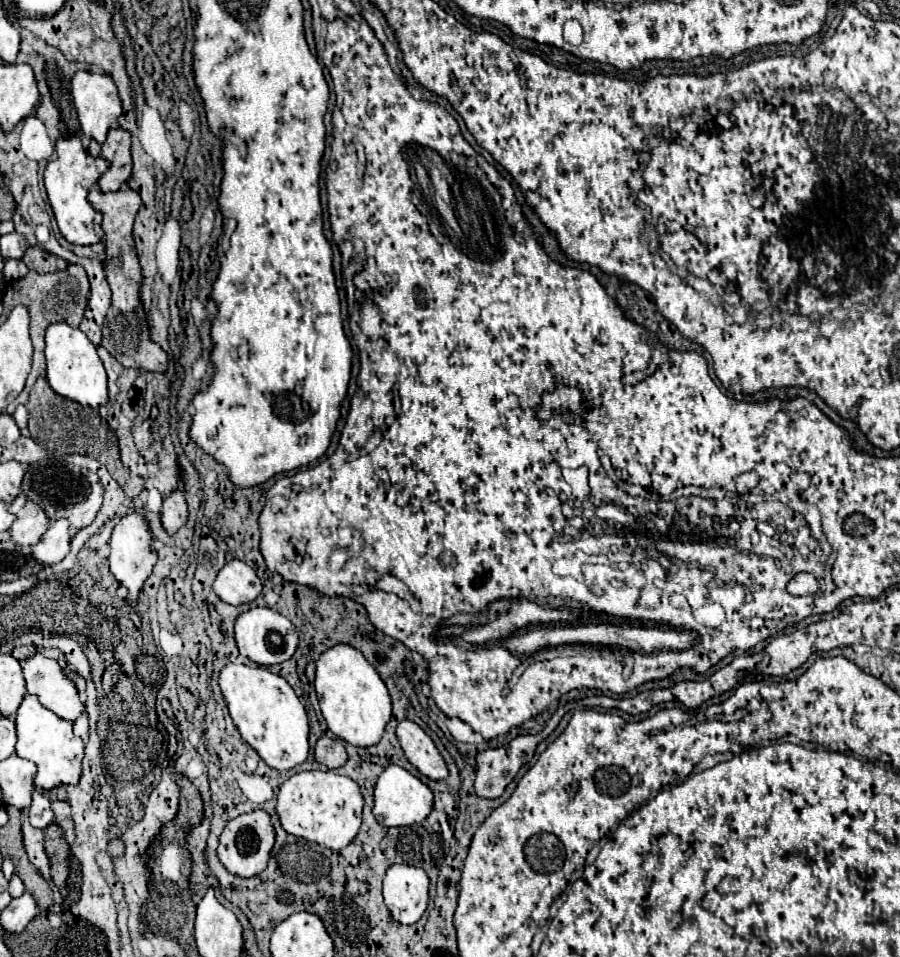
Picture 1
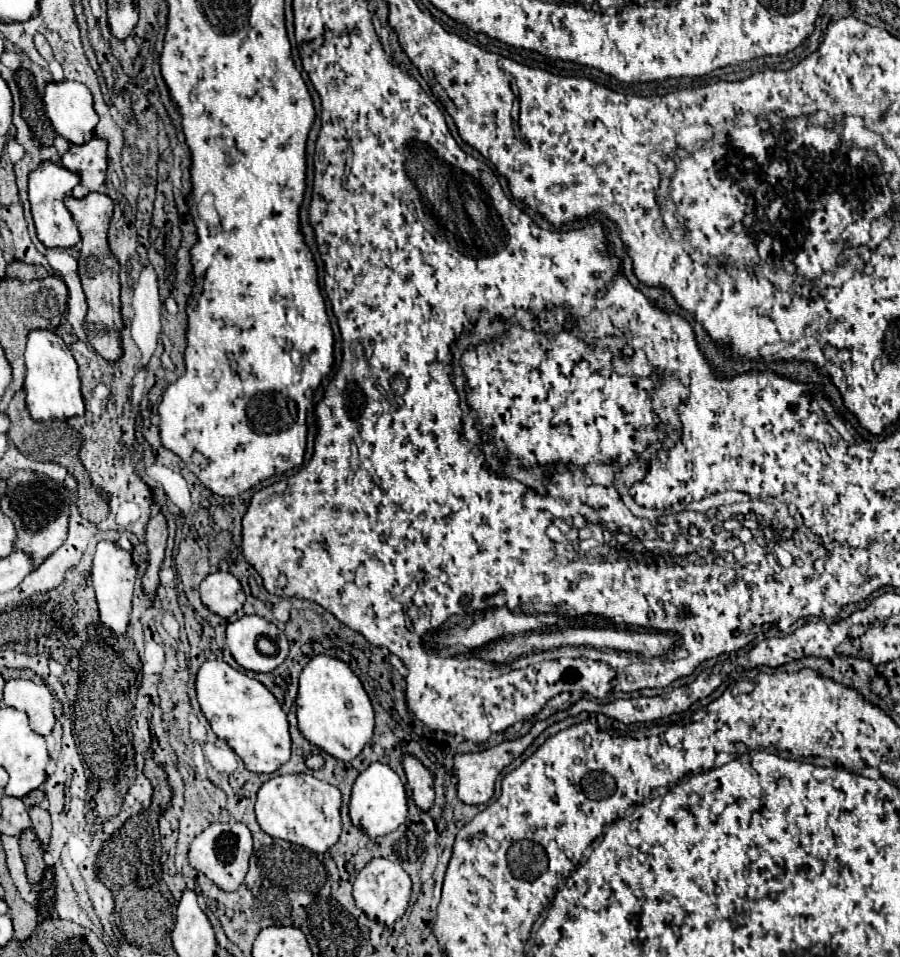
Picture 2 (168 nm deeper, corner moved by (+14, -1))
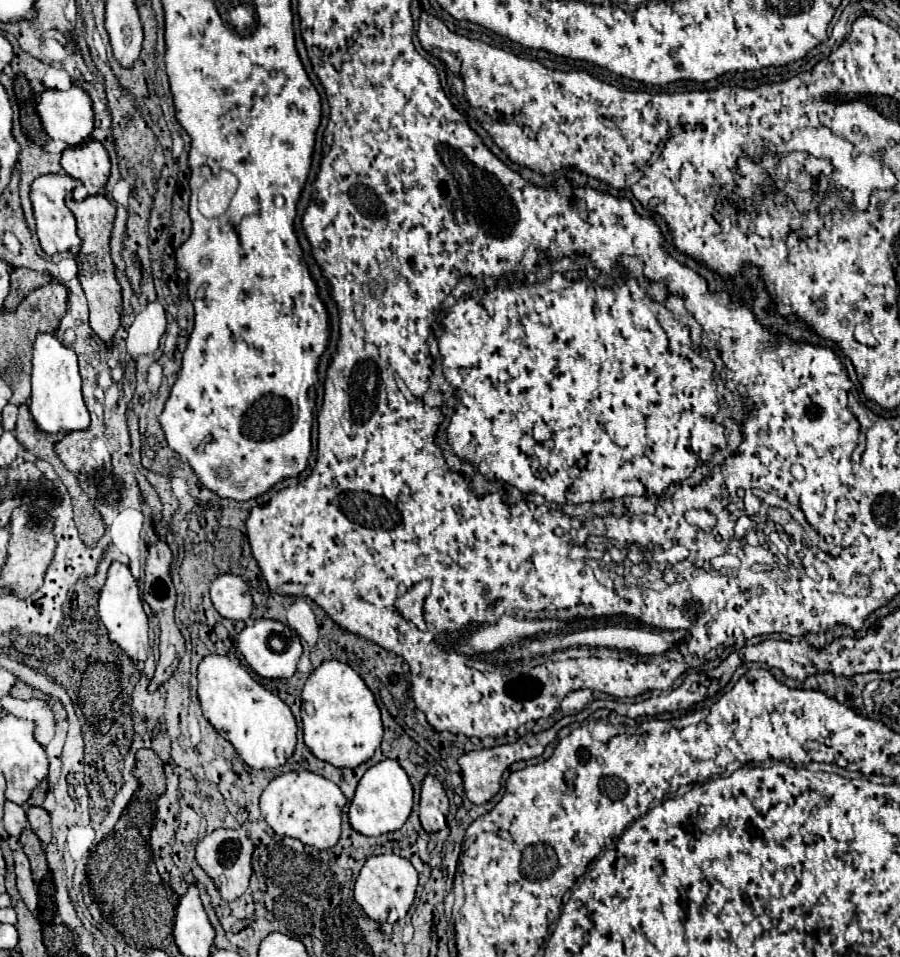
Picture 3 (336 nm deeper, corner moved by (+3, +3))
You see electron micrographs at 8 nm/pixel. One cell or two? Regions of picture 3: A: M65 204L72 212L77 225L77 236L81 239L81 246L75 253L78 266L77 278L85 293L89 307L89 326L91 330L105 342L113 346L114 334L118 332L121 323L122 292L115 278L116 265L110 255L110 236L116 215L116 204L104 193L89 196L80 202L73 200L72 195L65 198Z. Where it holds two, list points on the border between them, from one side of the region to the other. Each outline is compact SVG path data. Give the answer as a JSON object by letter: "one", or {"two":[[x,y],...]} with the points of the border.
{"A":"one"}

